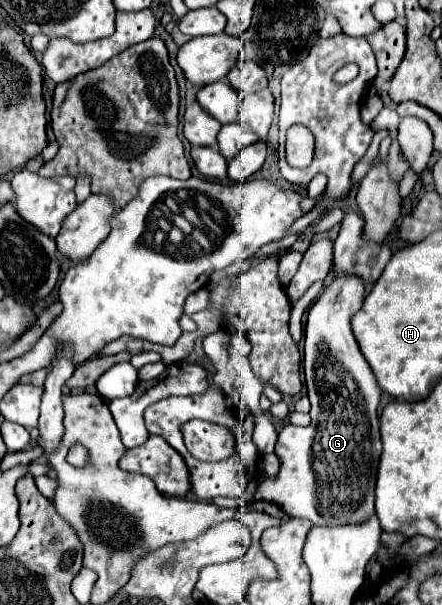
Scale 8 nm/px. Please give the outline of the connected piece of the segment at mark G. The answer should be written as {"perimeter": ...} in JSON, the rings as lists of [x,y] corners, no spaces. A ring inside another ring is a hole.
{"perimeter":[[[331,275],[323,293],[311,303],[305,327],[305,379],[311,401],[311,425],[285,425],[279,433],[275,455],[281,461],[279,475],[265,479],[257,489],[255,499],[277,503],[289,517],[309,519],[313,525],[345,525],[365,521],[375,513],[375,477],[381,457],[379,417],[377,405],[381,389],[375,385],[375,375],[359,353],[357,341],[351,333],[351,315],[357,313],[365,299],[365,281],[359,275]]]}

